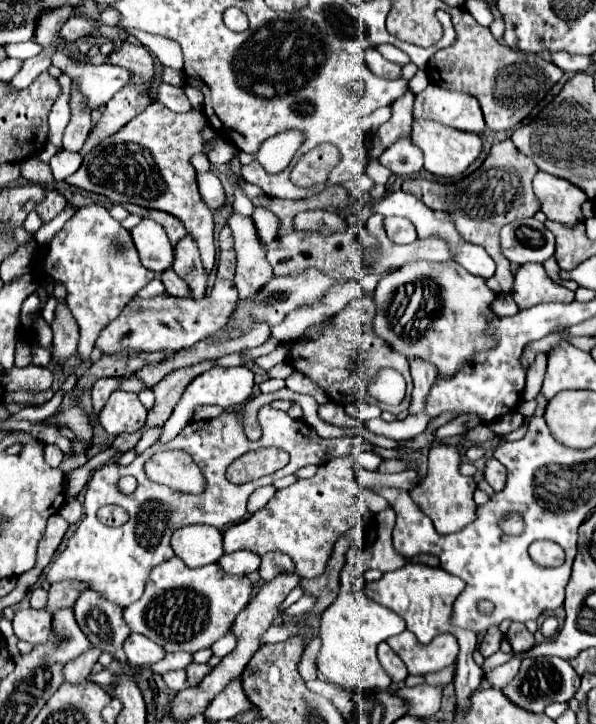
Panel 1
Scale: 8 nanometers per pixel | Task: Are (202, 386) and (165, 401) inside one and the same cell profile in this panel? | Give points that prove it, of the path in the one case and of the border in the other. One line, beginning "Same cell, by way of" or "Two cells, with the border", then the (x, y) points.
Two cells, with the border (163, 427), (178, 405), (188, 384), (194, 378), (200, 376), (200, 374), (214, 367)

